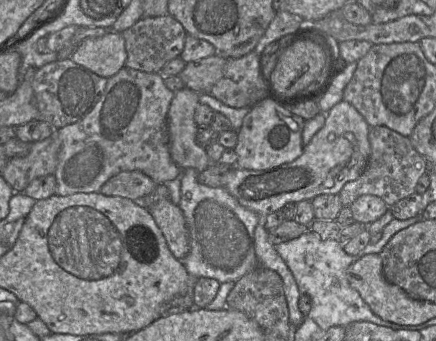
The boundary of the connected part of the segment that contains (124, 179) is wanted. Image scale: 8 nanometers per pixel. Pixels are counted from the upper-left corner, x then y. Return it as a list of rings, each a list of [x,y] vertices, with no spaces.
[[[123,171],[111,177],[102,187],[101,193],[106,196],[118,196],[137,203],[150,195],[157,184],[146,174],[138,171]]]

